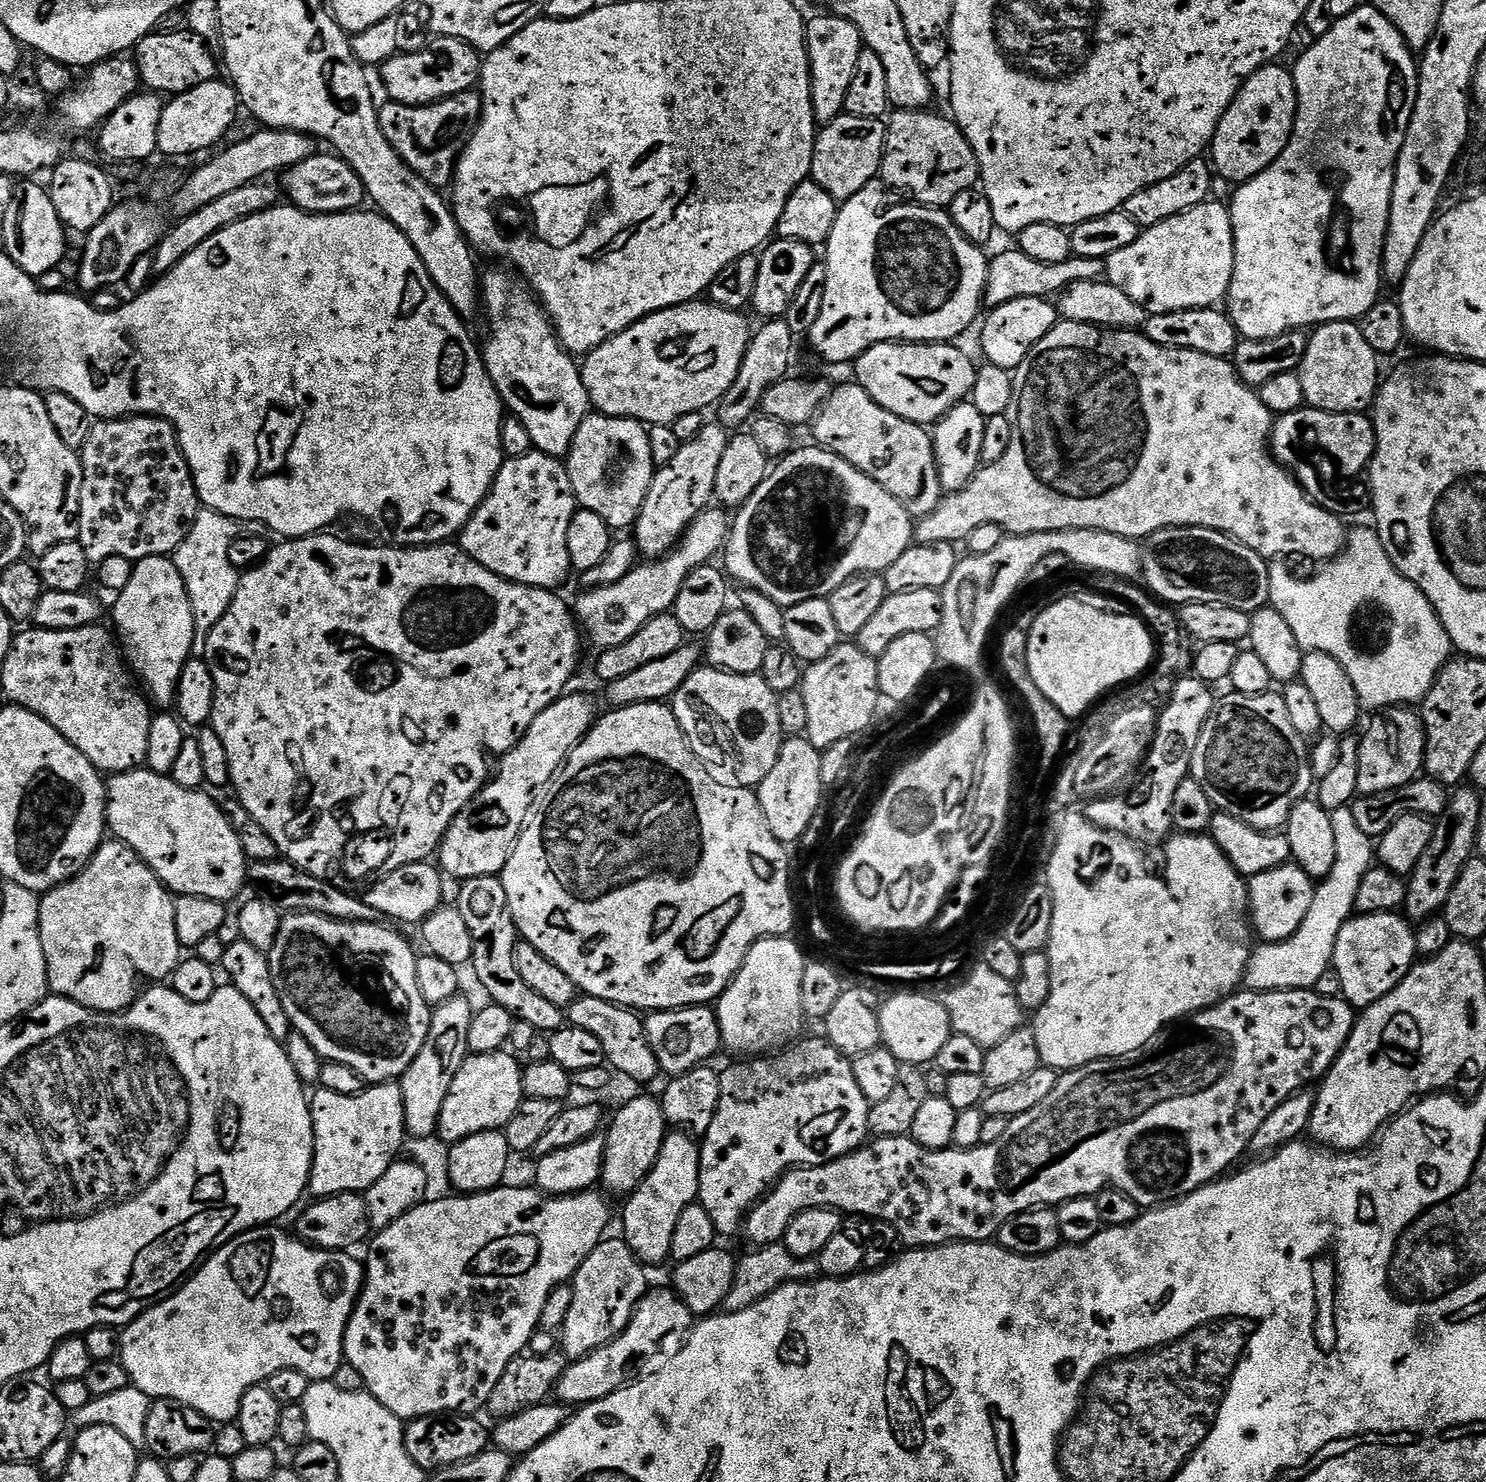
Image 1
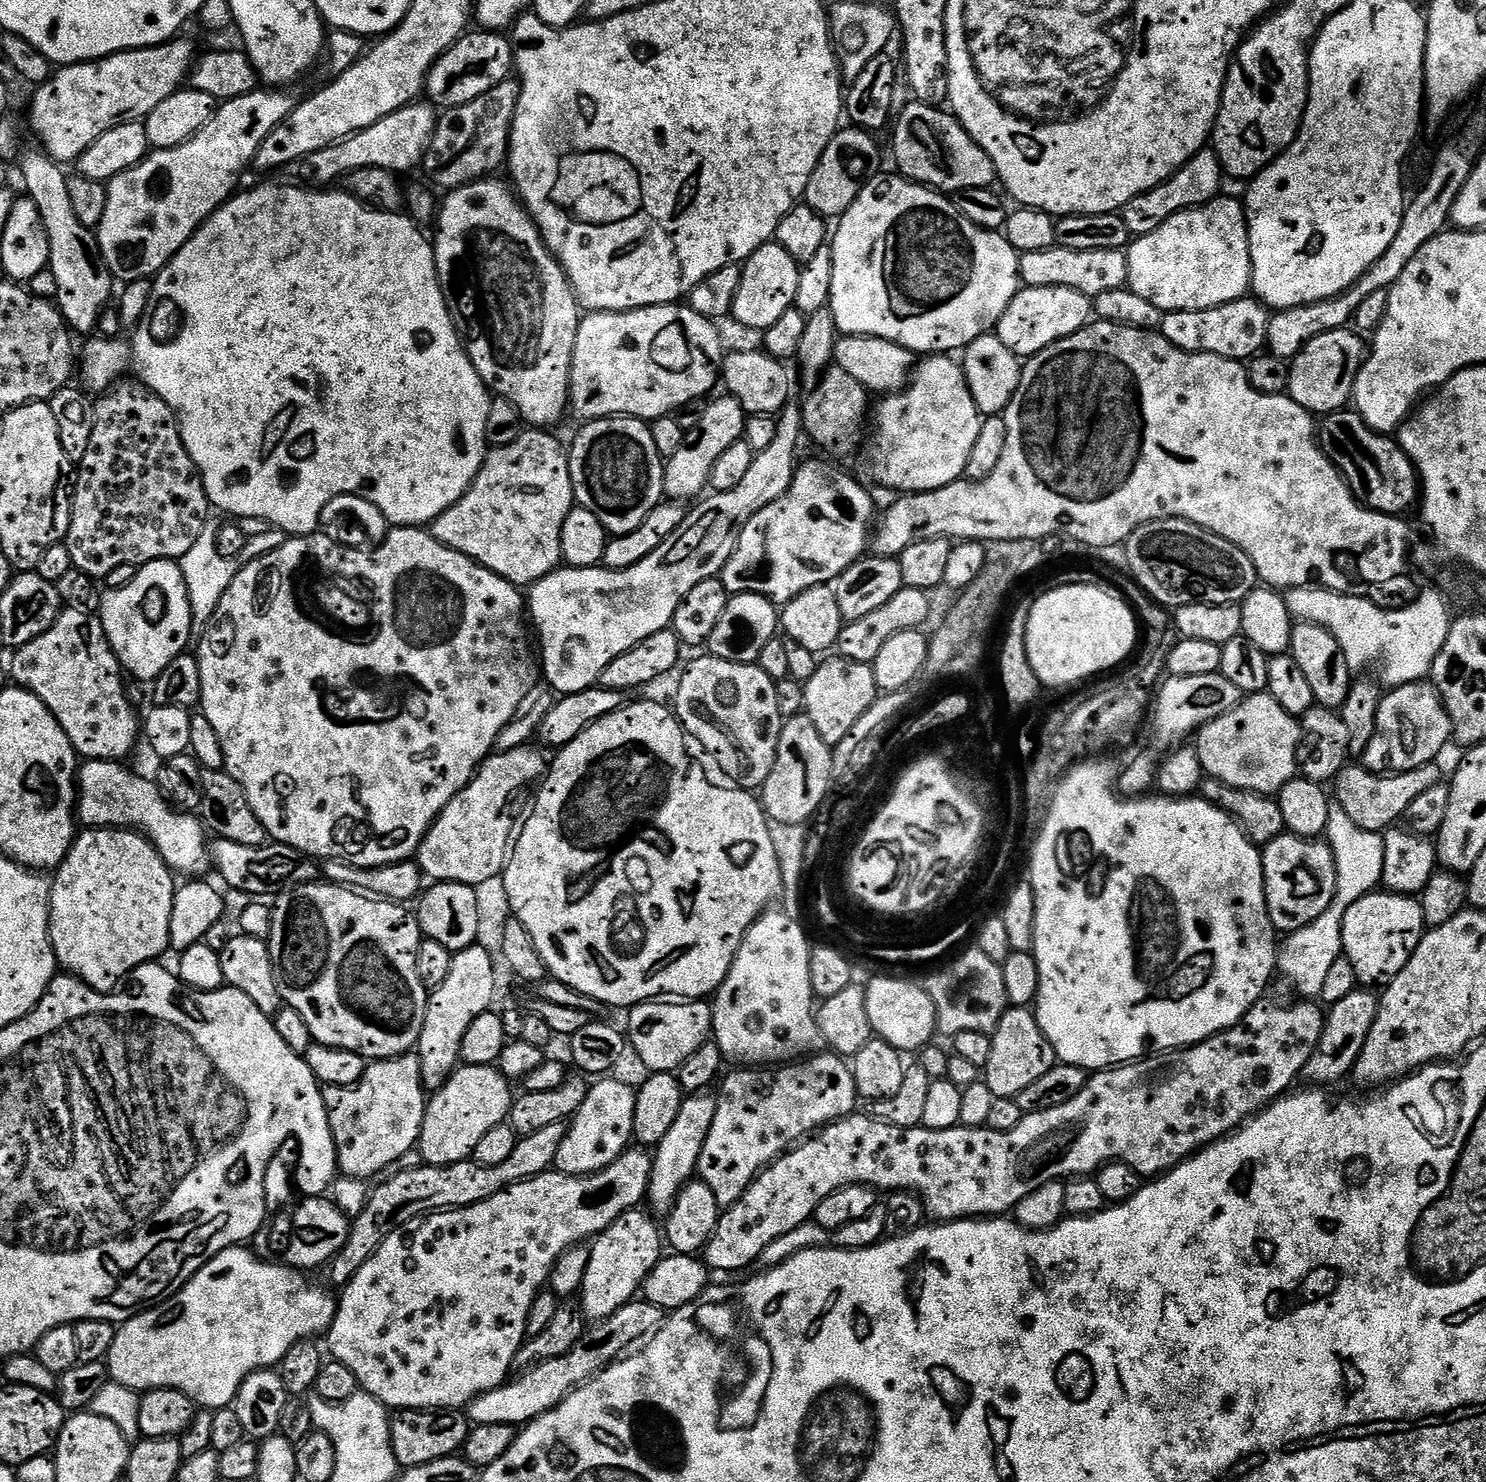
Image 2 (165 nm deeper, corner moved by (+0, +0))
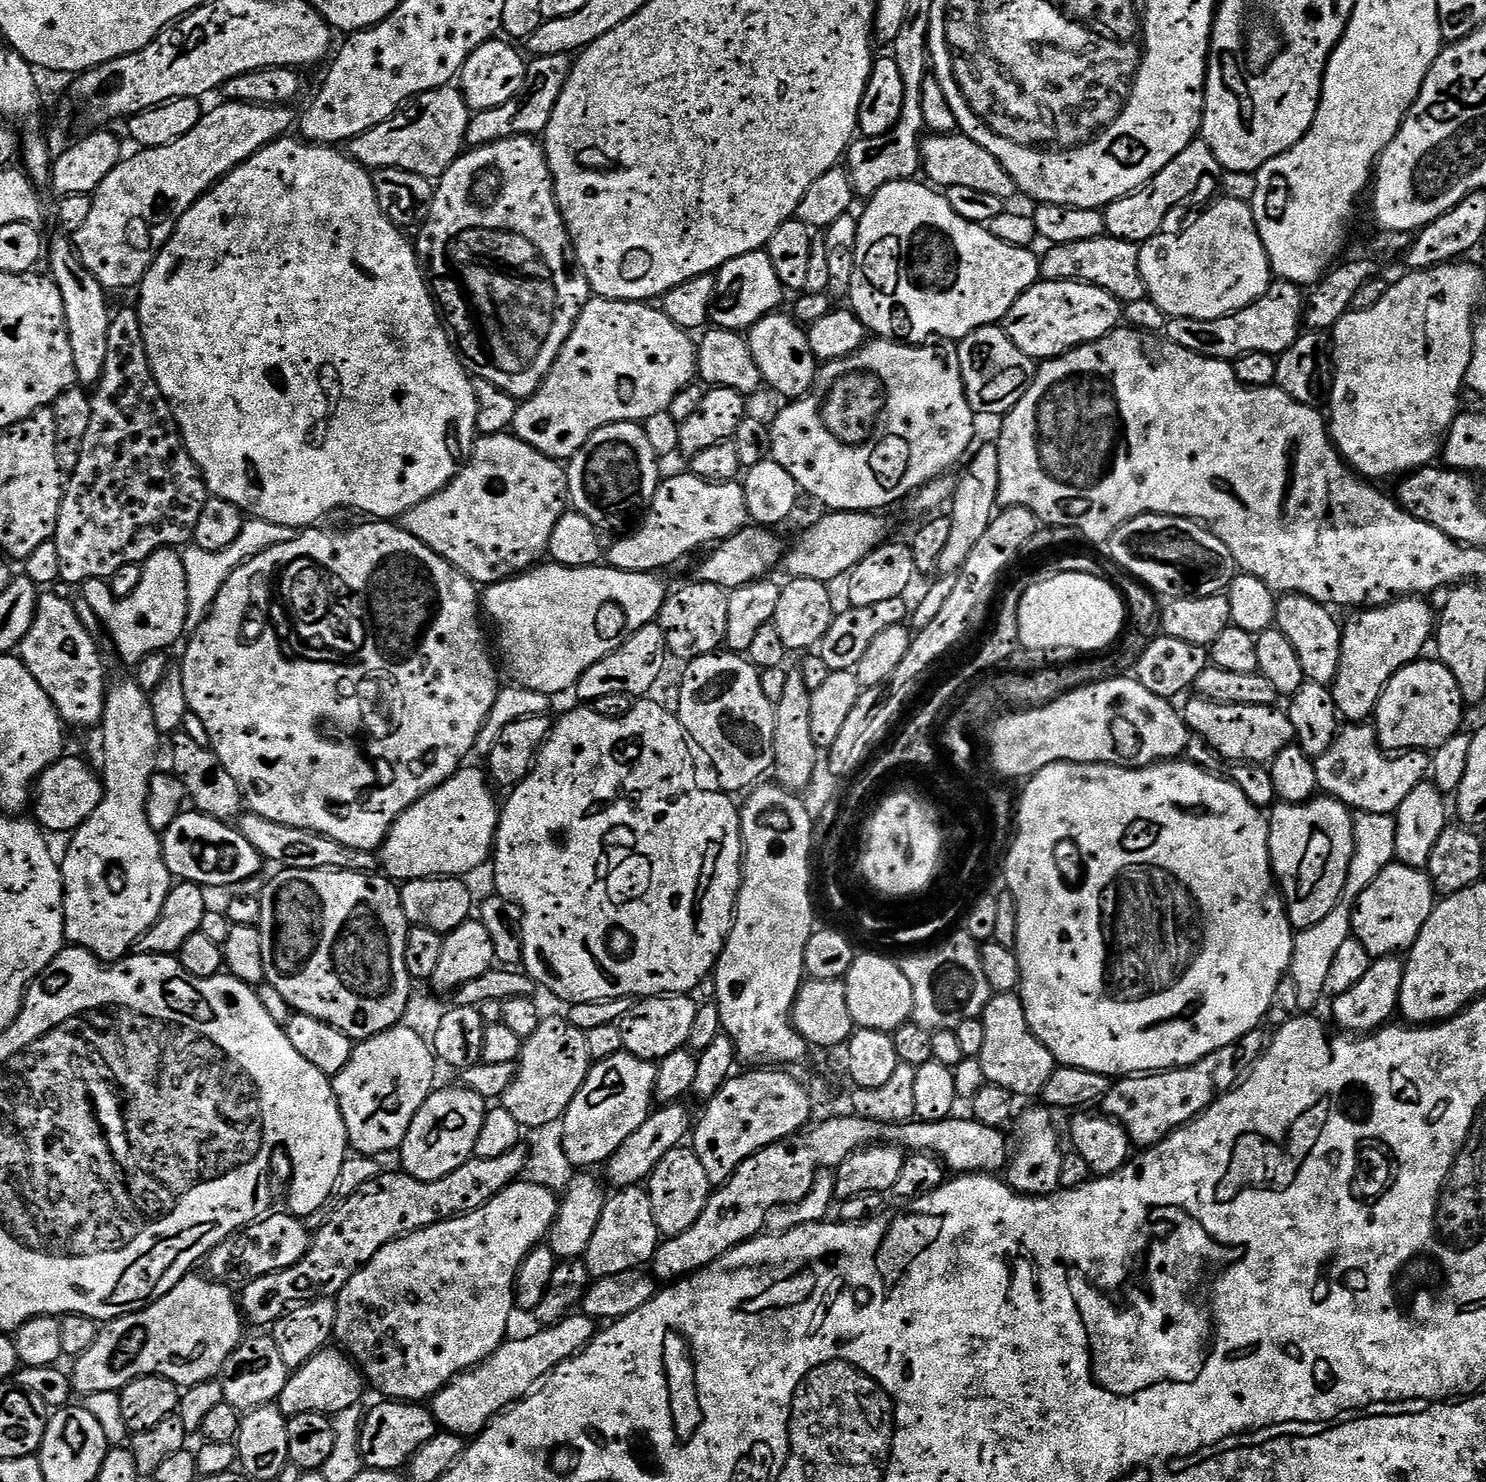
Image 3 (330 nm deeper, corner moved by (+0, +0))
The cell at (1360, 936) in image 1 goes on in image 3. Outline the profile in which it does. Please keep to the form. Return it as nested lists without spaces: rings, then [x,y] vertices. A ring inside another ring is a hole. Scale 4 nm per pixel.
[[[1399,862],[1387,864],[1382,874],[1378,874],[1354,902],[1352,936],[1362,942],[1374,958],[1407,953],[1422,926],[1426,926],[1426,918],[1430,918],[1437,900],[1438,893],[1425,869],[1411,868]]]

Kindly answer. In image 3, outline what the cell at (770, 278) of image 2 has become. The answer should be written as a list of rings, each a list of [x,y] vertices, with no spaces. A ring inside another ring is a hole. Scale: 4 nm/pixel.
[[[764,250],[730,258],[730,262],[718,269],[715,277],[716,289],[710,320],[715,327],[731,332],[747,333],[759,320],[777,311],[786,297],[786,290],[774,270],[774,262],[770,262],[768,253]]]

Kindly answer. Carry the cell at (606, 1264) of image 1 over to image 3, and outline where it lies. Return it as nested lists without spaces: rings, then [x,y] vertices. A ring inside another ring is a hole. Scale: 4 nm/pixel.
[[[647,1187],[621,1188],[605,1199],[602,1222],[598,1222],[598,1230],[594,1230],[594,1238],[590,1238],[590,1246],[582,1259],[593,1277],[613,1276],[631,1268],[643,1269],[651,1265],[661,1243],[660,1227]]]

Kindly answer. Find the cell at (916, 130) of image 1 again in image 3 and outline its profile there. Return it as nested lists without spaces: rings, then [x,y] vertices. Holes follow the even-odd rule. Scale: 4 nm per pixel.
[[[963,134],[925,135],[920,146],[920,162],[923,175],[928,175],[927,179],[933,185],[944,190],[950,186],[967,186],[969,190],[995,194],[1005,202],[1011,201],[1011,196],[1018,192],[1014,178],[1006,174],[998,158],[994,158],[994,154],[990,154],[985,148],[978,146],[978,142]]]

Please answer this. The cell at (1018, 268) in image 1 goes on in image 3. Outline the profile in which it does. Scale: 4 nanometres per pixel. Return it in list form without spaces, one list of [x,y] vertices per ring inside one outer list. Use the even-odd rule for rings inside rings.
[[[1105,234],[1098,238],[1090,238],[1090,242],[1053,244],[1047,250],[1048,253],[1040,256],[1040,274],[1043,279],[1050,282],[1077,280],[1080,284],[1093,284],[1107,290],[1124,306],[1143,300],[1148,295],[1140,269],[1139,244]]]

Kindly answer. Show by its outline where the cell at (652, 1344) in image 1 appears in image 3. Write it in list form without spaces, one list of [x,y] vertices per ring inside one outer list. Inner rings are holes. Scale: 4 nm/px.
[[[573,1314],[562,1322],[541,1327],[539,1330],[541,1332],[536,1332],[533,1336],[520,1336],[517,1340],[505,1339],[493,1356],[476,1367],[469,1368],[467,1372],[461,1372],[441,1392],[431,1397],[430,1407],[437,1425],[445,1432],[453,1432],[465,1438],[479,1436],[501,1412],[511,1408],[513,1404],[519,1404],[537,1385],[549,1379],[559,1364],[566,1362],[571,1356],[579,1356],[582,1349],[597,1336],[598,1324],[590,1316]]]

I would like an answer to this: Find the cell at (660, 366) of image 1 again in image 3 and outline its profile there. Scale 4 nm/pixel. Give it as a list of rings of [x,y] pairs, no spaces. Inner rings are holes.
[[[589,299],[540,389],[517,407],[511,426],[514,435],[542,454],[567,462],[574,453],[582,450],[590,434],[602,430],[602,426],[642,422],[650,418],[650,414],[668,411],[670,402],[674,402],[674,394],[697,379],[698,344],[688,337],[691,335],[685,329],[670,322],[663,310],[652,307],[656,306],[634,300]]]

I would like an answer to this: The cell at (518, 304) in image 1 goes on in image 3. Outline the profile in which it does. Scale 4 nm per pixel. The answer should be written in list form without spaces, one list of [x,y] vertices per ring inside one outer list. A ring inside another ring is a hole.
[[[511,136],[481,148],[468,148],[440,177],[436,197],[430,206],[430,214],[422,225],[422,231],[424,231],[424,240],[428,243],[426,272],[430,277],[430,291],[450,329],[451,339],[454,341],[457,353],[462,357],[464,367],[473,377],[486,378],[486,382],[494,382],[494,386],[506,390],[514,397],[533,396],[540,389],[540,384],[546,378],[550,366],[554,366],[566,338],[571,334],[572,327],[576,325],[576,319],[580,317],[581,310],[588,305],[593,295],[586,274],[576,262],[568,227],[564,225],[560,207],[556,204],[556,187],[552,181],[548,155],[544,152],[543,143],[531,136]]]

